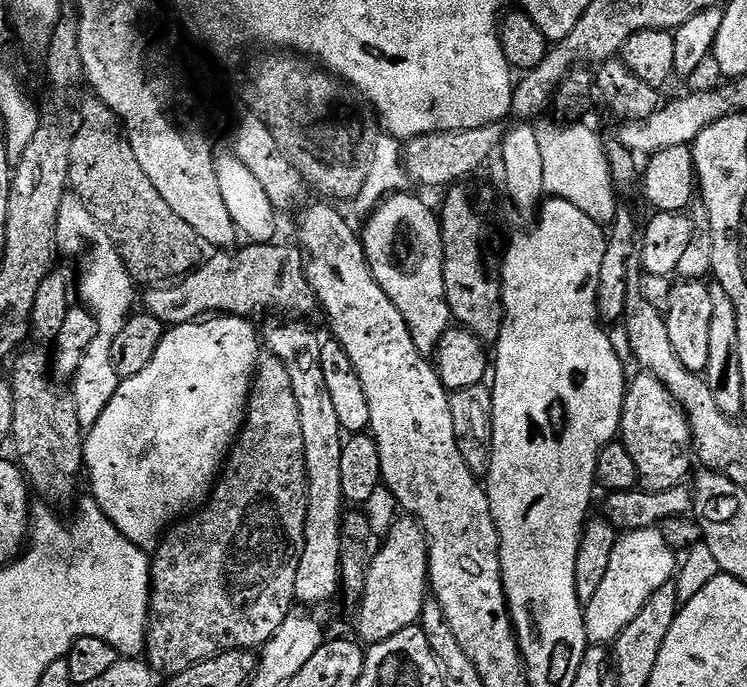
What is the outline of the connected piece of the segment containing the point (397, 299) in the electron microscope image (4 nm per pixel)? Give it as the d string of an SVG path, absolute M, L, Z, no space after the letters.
M405 190L381 202L368 223L363 225L364 253L370 270L386 290L386 298L398 306L398 314L406 322L414 338L414 346L426 358L435 357L444 335L453 323L446 302L444 281L444 243L439 215L424 200Z

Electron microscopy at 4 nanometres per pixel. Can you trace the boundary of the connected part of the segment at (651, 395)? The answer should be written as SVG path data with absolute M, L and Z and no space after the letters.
M641 371L640 376L631 377L624 393L624 413L620 419L619 435L626 450L630 450L630 458L634 458L634 464L640 475L640 484L645 492L662 492L674 490L685 483L684 480L693 471L694 465L694 443L692 441L692 428L688 425L688 415L680 409L677 402L649 372Z

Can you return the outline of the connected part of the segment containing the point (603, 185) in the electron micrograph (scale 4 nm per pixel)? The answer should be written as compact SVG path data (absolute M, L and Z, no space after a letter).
M544 116L537 119L534 124L535 137L539 144L539 153L542 154L543 168L543 187L547 195L553 196L555 199L566 200L571 205L582 210L588 218L594 223L601 226L610 226L620 211L620 206L616 204L616 196L618 197L612 175L609 170L607 145L599 134L592 128L580 124L584 122L570 122L566 128L562 124L558 124Z

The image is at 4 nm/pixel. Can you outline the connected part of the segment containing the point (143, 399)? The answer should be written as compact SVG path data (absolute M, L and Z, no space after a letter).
M216 314L211 318L201 319L199 322L169 327L164 333L164 338L158 346L150 366L146 370L142 370L142 374L121 379L120 387L112 395L112 400L106 406L102 418L98 418L96 425L87 433L84 442L84 466L86 476L92 479L93 493L91 492L91 495L98 507L106 514L106 518L110 522L114 522L116 529L134 546L145 550L159 548L161 539L169 531L170 526L175 525L189 510L195 509L211 493L221 475L222 469L237 443L240 429L244 426L244 418L248 410L248 393L252 390L254 373L262 356L262 340L261 337L260 340L256 337L256 328L252 324L255 323L251 319L242 316Z

